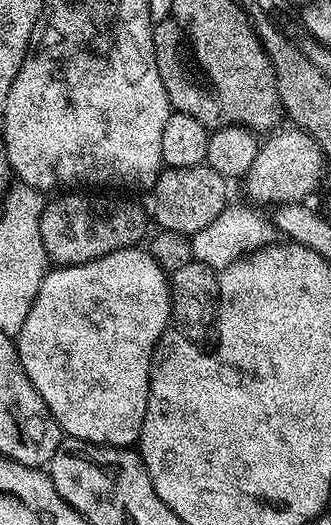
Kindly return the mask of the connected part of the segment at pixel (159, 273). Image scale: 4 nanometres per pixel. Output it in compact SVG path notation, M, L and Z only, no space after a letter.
M134 247L111 251L94 261L88 261L82 265L62 265L48 270L43 283L37 292L37 298L33 300L31 311L27 315L27 323L16 335L17 358L23 363L23 371L31 379L35 391L47 403L51 415L59 423L62 434L65 437L74 437L80 441L86 441L92 445L113 445L117 449L128 449L136 446L141 440L143 431L143 419L147 415L147 399L149 398L149 372L153 362L153 348L159 343L159 339L171 325L170 312L170 278L164 269L155 263L148 248Z

